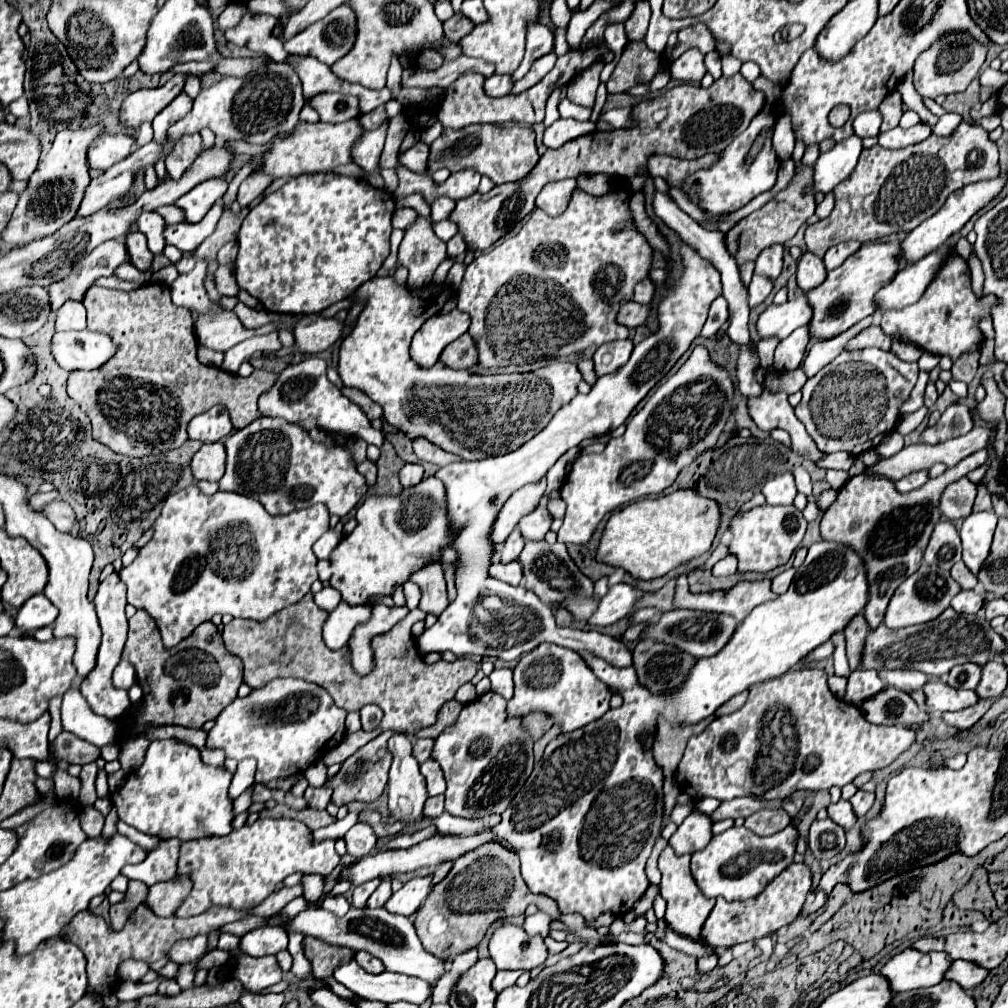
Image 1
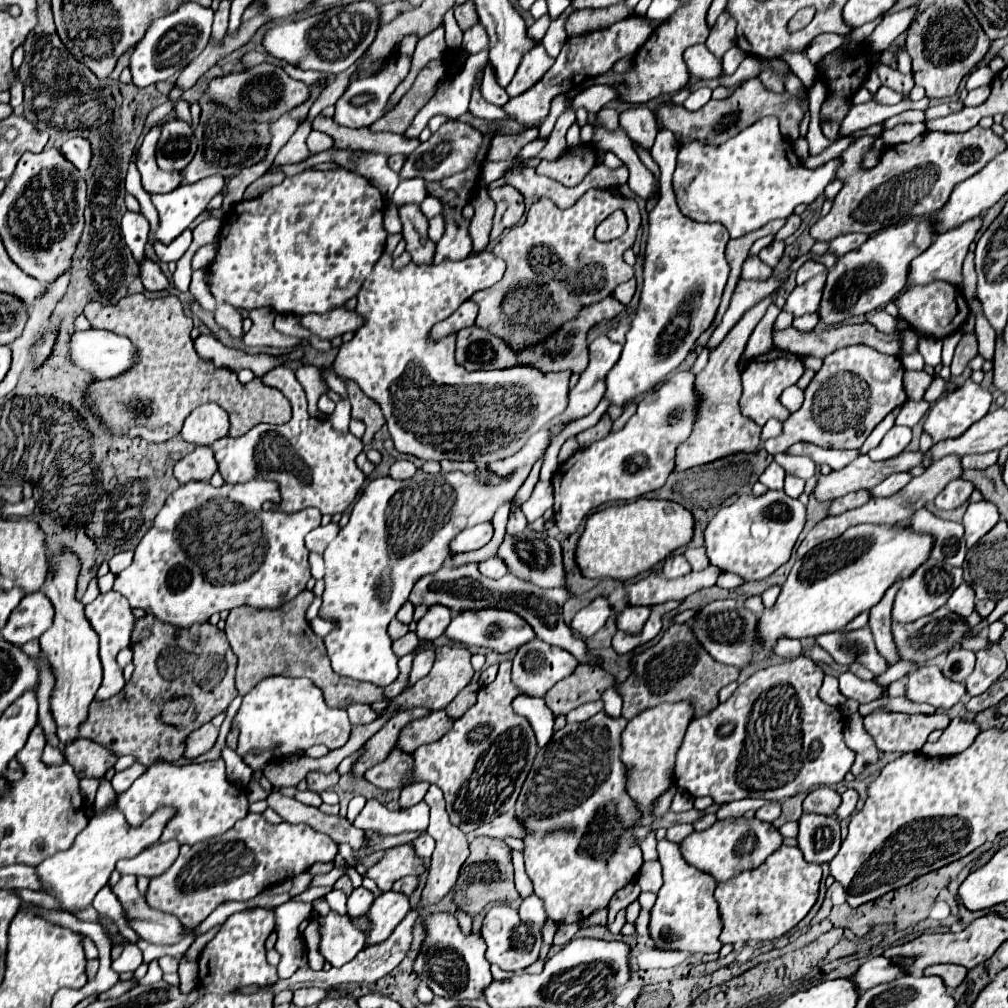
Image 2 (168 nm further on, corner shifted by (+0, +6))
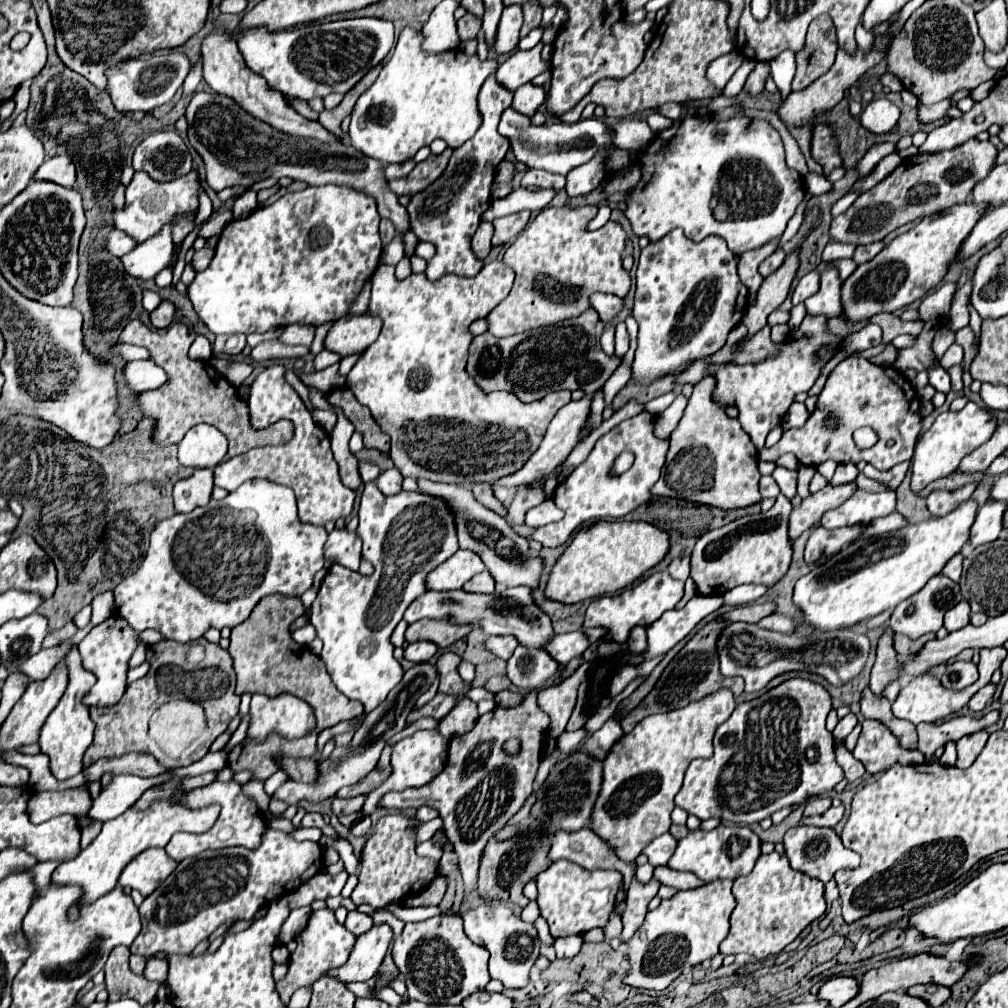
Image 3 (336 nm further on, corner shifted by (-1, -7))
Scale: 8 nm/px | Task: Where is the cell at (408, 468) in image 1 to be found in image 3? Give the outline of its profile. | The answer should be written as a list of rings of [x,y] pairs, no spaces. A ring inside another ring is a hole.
[[[391,468],[391,470],[385,470],[383,474],[379,474],[379,478],[377,478],[377,488],[379,488],[385,496],[391,496],[391,494],[401,492],[401,482],[403,482],[403,476],[399,474],[399,470],[397,470],[397,468]]]

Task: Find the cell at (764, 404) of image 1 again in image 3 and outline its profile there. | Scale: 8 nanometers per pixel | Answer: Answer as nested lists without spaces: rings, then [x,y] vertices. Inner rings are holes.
[[[805,316],[801,326],[791,332],[791,336],[781,342],[775,356],[767,356],[763,362],[755,364],[725,364],[709,368],[705,376],[715,378],[713,398],[719,406],[735,406],[739,410],[739,422],[743,430],[751,436],[757,450],[763,448],[769,430],[781,424],[785,412],[789,410],[793,396],[799,392],[809,392],[811,386],[821,376],[823,366],[839,352],[843,336],[831,334],[827,328],[827,316]],[[827,346],[827,354],[819,356],[819,350]]]

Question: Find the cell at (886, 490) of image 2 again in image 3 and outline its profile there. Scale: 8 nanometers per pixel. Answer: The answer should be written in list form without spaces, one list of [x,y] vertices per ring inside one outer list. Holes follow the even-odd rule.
[[[855,490],[847,502],[843,502],[835,510],[827,510],[821,518],[821,526],[827,530],[853,526],[853,524],[869,524],[875,518],[887,516],[895,510],[895,492],[865,492]]]

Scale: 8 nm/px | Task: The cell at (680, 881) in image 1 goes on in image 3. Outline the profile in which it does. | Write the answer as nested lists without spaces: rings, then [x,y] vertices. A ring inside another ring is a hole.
[[[719,880],[695,890],[677,892],[671,900],[663,900],[657,910],[647,912],[645,922],[627,942],[629,970],[623,984],[645,990],[665,990],[683,972],[683,966],[697,966],[703,960],[713,958],[729,932],[729,916],[735,908],[731,884],[733,880]]]

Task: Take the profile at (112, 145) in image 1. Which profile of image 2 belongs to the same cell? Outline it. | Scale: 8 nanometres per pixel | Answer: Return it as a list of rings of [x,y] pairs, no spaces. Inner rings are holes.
[[[74,137],[74,139],[68,139],[62,147],[60,147],[62,155],[72,161],[76,165],[78,171],[86,171],[90,167],[90,161],[92,161],[92,145],[88,139],[84,137]]]

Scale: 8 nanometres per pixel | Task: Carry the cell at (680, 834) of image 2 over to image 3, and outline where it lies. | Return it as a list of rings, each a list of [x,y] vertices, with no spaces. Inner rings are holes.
[[[665,832],[647,844],[643,848],[643,854],[647,856],[649,864],[653,868],[657,868],[657,866],[665,866],[669,862],[671,854],[675,852],[675,846],[677,846],[677,840],[669,832]]]

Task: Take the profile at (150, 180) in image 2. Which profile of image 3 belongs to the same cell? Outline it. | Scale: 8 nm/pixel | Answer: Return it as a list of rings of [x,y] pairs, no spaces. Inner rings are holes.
[[[192,169],[188,174],[177,177],[171,182],[153,182],[145,172],[135,172],[131,184],[125,190],[125,206],[123,212],[115,212],[115,228],[123,230],[129,238],[135,238],[135,242],[145,242],[147,238],[153,238],[159,234],[159,230],[165,224],[173,224],[173,238],[175,238],[175,256],[169,262],[173,268],[177,264],[183,240],[193,230],[193,220],[187,220],[189,214],[195,214],[199,208],[199,174]]]

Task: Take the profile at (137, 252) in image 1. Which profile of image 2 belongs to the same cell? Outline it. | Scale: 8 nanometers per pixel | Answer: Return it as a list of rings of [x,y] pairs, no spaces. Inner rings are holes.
[[[144,257],[140,261],[138,269],[140,269],[140,279],[142,279],[142,283],[144,283],[144,287],[148,291],[162,291],[162,289],[168,289],[170,287],[170,283],[168,283],[166,275],[162,273],[160,265],[154,263],[152,259]]]

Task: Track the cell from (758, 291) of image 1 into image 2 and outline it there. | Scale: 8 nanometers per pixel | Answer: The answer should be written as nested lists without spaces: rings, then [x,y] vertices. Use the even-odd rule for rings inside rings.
[[[750,257],[742,265],[742,279],[768,279],[772,267],[766,267],[758,257]]]

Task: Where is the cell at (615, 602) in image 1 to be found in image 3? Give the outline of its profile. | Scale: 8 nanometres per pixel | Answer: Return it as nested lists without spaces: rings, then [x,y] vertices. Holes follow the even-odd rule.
[[[567,632],[567,634],[555,636],[547,644],[547,654],[551,654],[551,658],[559,662],[559,666],[565,666],[571,658],[581,656],[587,650],[587,646],[589,646],[589,640],[583,636],[583,632]]]

